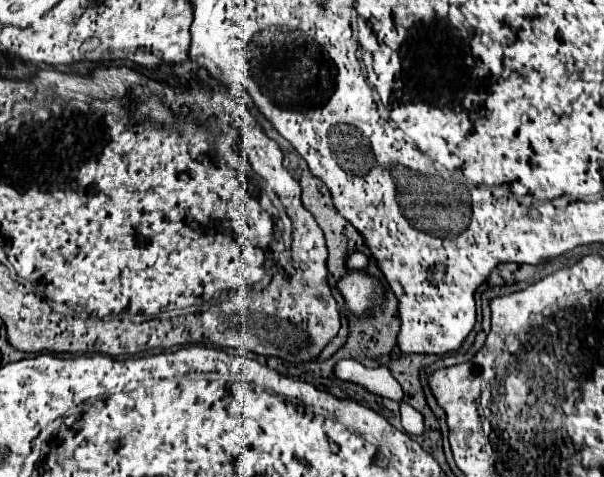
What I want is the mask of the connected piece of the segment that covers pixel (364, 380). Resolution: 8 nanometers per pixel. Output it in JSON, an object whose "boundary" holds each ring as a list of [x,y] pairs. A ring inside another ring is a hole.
{"boundary":[[[342,359],[334,365],[334,375],[340,381],[346,383],[356,383],[368,393],[374,393],[384,399],[402,399],[402,387],[400,383],[392,377],[392,373],[386,367],[364,367],[364,365],[348,365],[348,359]]]}

